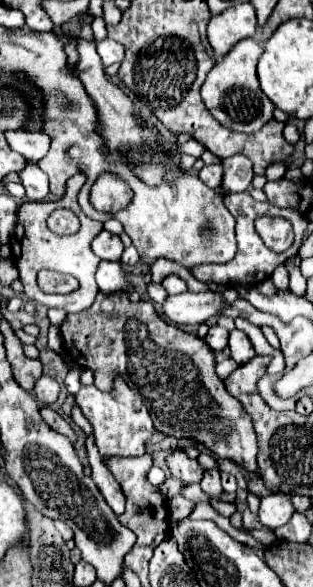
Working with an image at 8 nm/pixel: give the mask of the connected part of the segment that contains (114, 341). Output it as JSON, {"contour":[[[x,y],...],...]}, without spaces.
{"contour":[[[101,292],[97,294],[93,306],[89,306],[87,310],[67,314],[59,330],[65,354],[69,356],[71,362],[93,370],[95,386],[99,390],[111,390],[113,378],[121,374],[131,388],[135,384],[137,392],[143,396],[145,406],[149,408],[155,428],[161,434],[173,438],[191,438],[197,444],[203,444],[215,456],[231,460],[251,474],[257,472],[257,436],[253,430],[251,416],[245,414],[241,402],[227,392],[223,378],[215,372],[217,362],[213,350],[207,346],[205,340],[197,338],[193,332],[185,332],[179,326],[161,320],[155,314],[151,302],[141,300],[133,304],[125,294],[105,298]]]}

